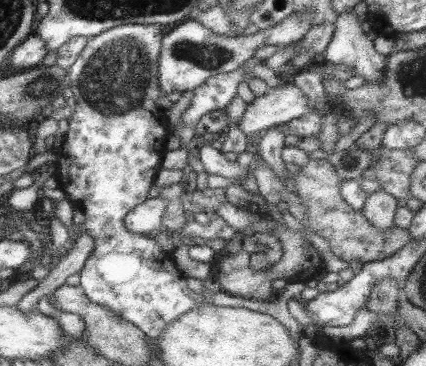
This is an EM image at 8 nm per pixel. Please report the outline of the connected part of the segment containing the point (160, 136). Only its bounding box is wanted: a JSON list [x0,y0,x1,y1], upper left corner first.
[54,24,204,344]

